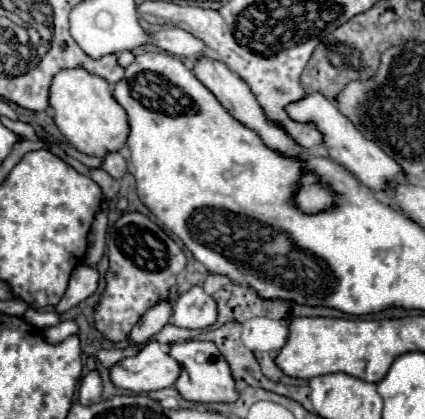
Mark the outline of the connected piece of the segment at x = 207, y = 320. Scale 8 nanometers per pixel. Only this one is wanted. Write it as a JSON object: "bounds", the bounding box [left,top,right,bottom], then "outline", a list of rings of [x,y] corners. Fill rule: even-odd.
{"bounds":[174,286,216,328],"outline":[[[200,286],[184,292],[174,306],[174,324],[180,328],[208,328],[216,322],[216,302]]]}

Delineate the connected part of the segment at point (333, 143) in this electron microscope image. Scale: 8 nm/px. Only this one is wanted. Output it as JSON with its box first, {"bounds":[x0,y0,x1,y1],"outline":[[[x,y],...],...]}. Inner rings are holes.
{"bounds":[286,92,402,190],"outline":[[[308,92],[304,98],[288,104],[286,114],[290,116],[290,120],[302,122],[302,124],[316,124],[316,130],[324,136],[324,146],[326,146],[330,158],[334,162],[338,162],[340,166],[344,166],[348,172],[352,172],[364,186],[382,190],[384,182],[402,174],[396,160],[392,160],[376,142],[364,138],[362,132],[320,92]]]}

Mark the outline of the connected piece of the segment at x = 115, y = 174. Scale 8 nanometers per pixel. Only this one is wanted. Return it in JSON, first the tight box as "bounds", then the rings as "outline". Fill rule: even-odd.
{"bounds":[102,152,126,178],"outline":[[[110,152],[102,160],[102,170],[106,170],[112,178],[122,178],[126,172],[126,160],[118,152]]]}

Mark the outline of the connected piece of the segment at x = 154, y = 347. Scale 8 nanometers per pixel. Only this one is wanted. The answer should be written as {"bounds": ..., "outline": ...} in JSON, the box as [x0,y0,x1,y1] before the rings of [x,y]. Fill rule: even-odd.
{"bounds":[110,340,180,392],"outline":[[[150,340],[144,344],[136,356],[120,360],[110,368],[110,380],[116,388],[126,388],[132,392],[150,392],[168,388],[176,382],[180,374],[180,364],[168,356],[162,344]]]}

